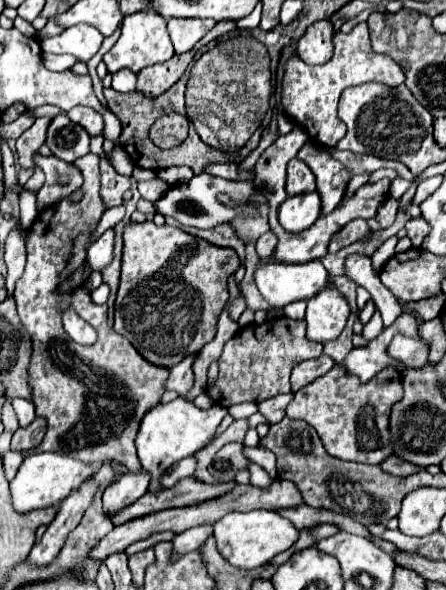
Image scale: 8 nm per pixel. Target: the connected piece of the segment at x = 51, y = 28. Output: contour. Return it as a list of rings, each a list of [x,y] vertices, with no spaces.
[[[50,19],[42,30],[36,32],[36,36],[40,41],[43,41],[48,37],[59,35],[63,30],[64,28],[56,24],[54,20]]]

